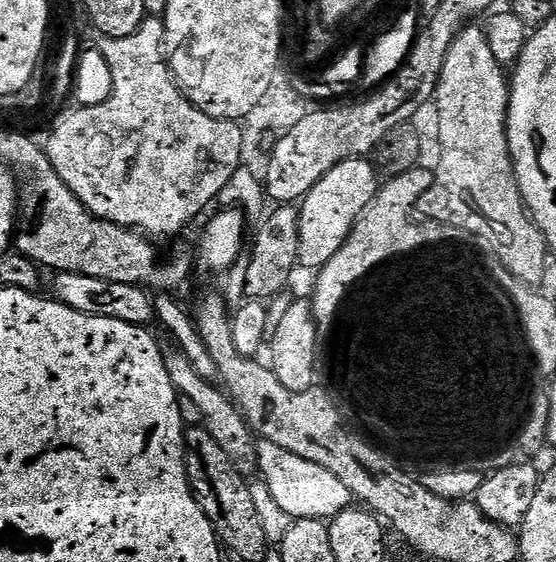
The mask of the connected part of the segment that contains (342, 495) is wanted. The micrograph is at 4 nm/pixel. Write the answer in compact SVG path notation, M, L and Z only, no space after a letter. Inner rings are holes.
M270 453L258 462L258 470L269 498L276 509L290 520L331 520L345 511L351 497L338 479L320 473L291 455ZM272 455L274 456L272 456Z

